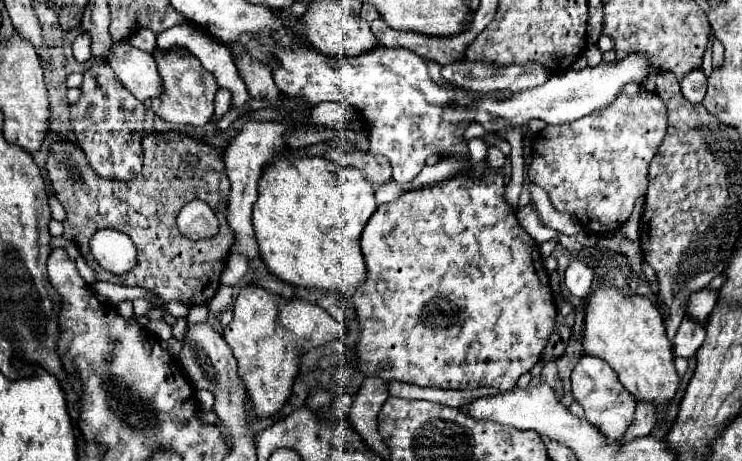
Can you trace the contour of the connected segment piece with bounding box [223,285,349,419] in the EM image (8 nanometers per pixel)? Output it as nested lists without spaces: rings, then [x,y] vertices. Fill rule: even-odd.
[[[247,285],[241,289],[233,307],[233,321],[225,327],[225,341],[237,359],[237,373],[245,383],[247,397],[253,405],[255,419],[267,419],[281,411],[281,407],[291,397],[291,387],[297,375],[301,355],[313,347],[323,347],[325,343],[343,341],[347,335],[347,325],[333,319],[325,309],[311,305],[303,299],[291,301],[275,297],[257,285]]]

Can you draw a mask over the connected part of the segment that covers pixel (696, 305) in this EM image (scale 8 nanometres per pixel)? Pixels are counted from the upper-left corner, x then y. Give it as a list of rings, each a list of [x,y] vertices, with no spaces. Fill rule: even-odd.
[[[703,287],[689,295],[689,299],[685,301],[685,307],[683,307],[683,315],[693,319],[699,325],[705,325],[717,303],[719,303],[719,291]]]

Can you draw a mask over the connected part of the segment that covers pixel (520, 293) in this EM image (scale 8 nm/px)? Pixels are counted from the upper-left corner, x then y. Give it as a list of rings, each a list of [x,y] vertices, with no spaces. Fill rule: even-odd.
[[[487,171],[481,177],[469,177],[469,175],[457,175],[447,181],[441,181],[439,185],[429,185],[423,189],[413,191],[413,205],[403,201],[393,201],[379,205],[373,217],[369,219],[363,235],[361,235],[361,249],[367,263],[367,281],[357,287],[357,293],[353,295],[353,305],[357,311],[357,321],[361,325],[361,337],[357,345],[357,355],[361,363],[363,375],[375,375],[383,377],[387,381],[405,381],[415,385],[429,385],[429,387],[441,387],[441,389],[477,389],[477,387],[495,387],[495,389],[513,389],[517,379],[527,373],[537,361],[541,361],[541,351],[549,341],[549,335],[555,327],[555,299],[549,285],[549,273],[545,271],[541,263],[541,249],[531,239],[525,229],[519,225],[515,211],[505,201],[505,181],[501,173]],[[371,337],[377,337],[375,345],[371,343]]]

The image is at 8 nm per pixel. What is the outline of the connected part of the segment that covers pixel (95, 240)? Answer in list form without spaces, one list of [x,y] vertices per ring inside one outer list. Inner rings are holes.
[[[101,229],[91,237],[91,251],[97,263],[117,275],[133,269],[137,263],[137,249],[125,233],[115,229]]]

